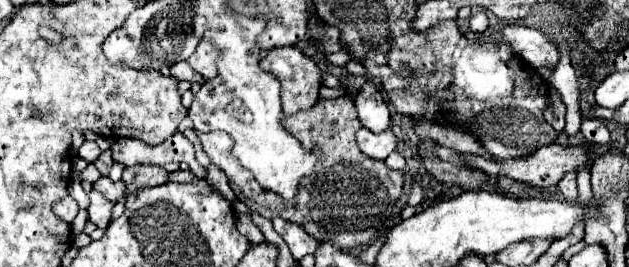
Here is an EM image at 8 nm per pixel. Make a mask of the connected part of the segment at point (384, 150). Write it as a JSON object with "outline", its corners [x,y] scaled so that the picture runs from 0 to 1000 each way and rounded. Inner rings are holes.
{"outline":[[[572,479],[566,494],[566,532],[569,532],[569,554],[576,562],[576,577],[598,592],[598,599],[610,599],[633,539],[623,487],[607,494],[607,502],[595,502],[585,479]]]}

